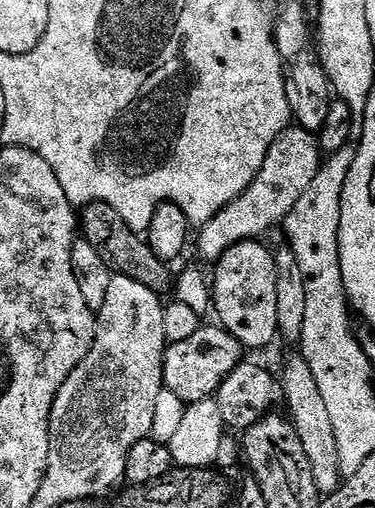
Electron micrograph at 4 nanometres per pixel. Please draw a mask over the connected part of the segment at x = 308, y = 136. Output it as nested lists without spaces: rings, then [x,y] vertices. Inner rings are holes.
[[[289,127],[273,143],[269,155],[265,155],[263,170],[253,179],[243,194],[220,211],[199,230],[199,253],[203,257],[221,258],[231,247],[242,241],[262,238],[275,224],[286,222],[297,207],[301,195],[313,189],[321,173],[321,148],[319,138],[312,130]]]

